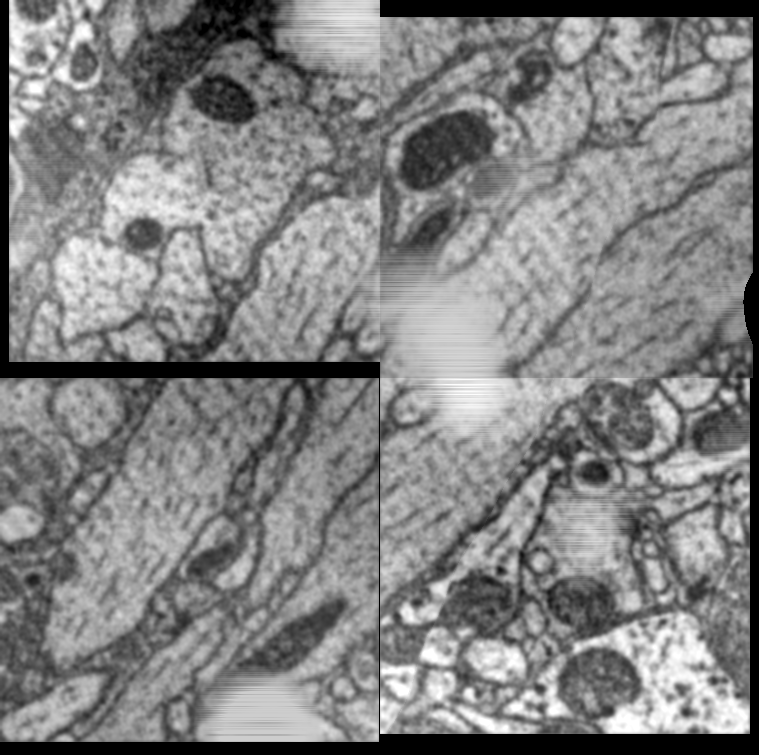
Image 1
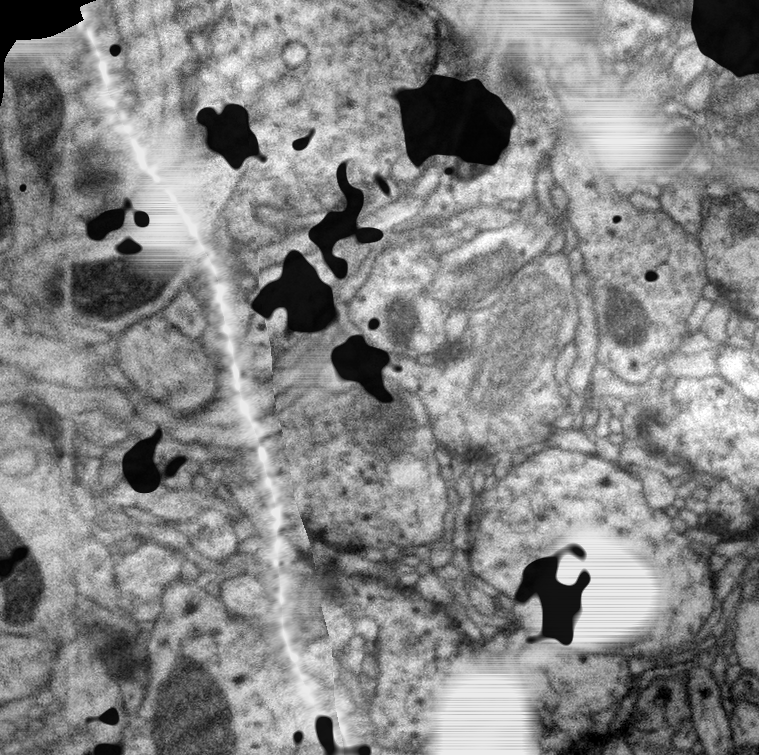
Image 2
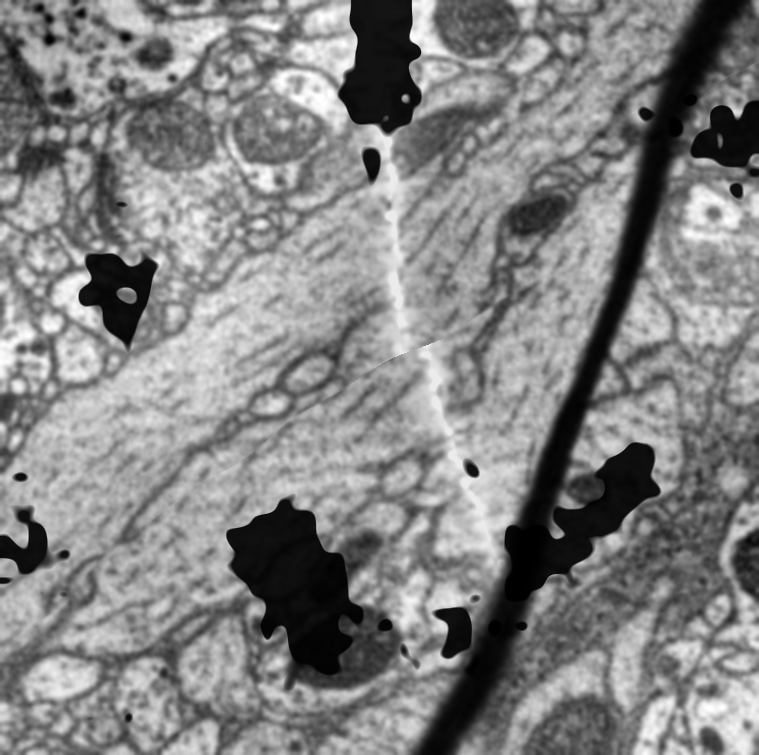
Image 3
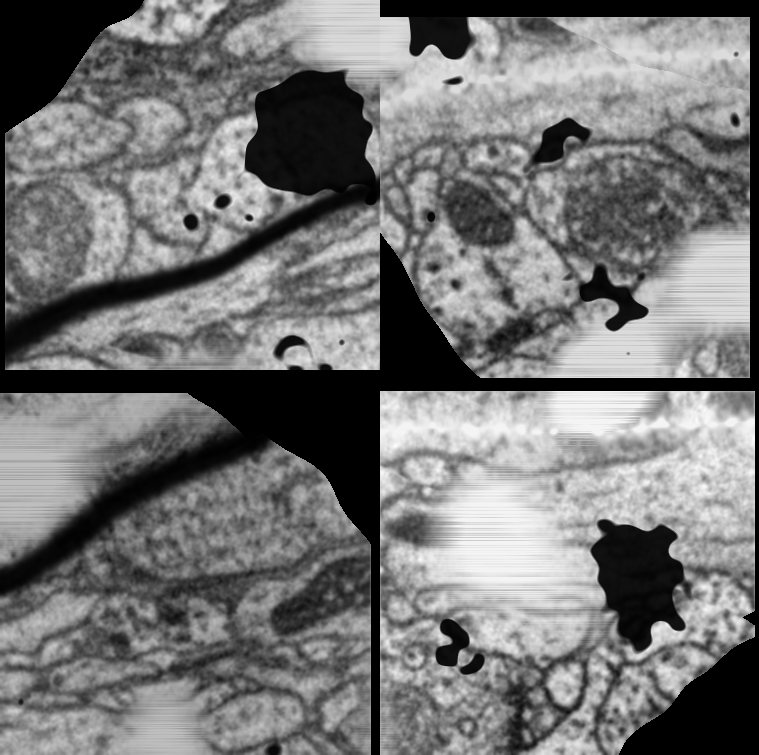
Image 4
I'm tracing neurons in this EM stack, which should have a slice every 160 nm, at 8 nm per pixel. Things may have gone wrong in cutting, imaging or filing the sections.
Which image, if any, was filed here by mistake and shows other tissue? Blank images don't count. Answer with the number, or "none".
2

